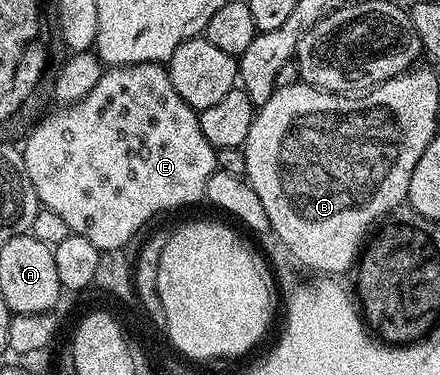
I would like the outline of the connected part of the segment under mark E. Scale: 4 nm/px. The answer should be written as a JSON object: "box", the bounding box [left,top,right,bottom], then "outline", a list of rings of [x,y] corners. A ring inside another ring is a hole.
{"box":[22,62,216,251],"outline":[[[147,62],[146,64],[134,64],[133,66],[114,66],[105,69],[103,76],[98,80],[98,84],[94,84],[94,88],[90,88],[90,92],[82,100],[73,102],[71,104],[61,105],[60,110],[56,110],[51,114],[51,112],[45,113],[41,117],[40,121],[28,131],[26,137],[22,142],[22,153],[24,156],[24,163],[26,164],[26,172],[30,176],[30,184],[34,184],[34,192],[40,197],[40,205],[45,210],[57,213],[58,216],[62,218],[69,226],[71,233],[77,234],[78,236],[86,236],[86,240],[90,240],[90,244],[97,246],[100,251],[108,250],[124,250],[127,247],[127,242],[143,228],[144,222],[151,220],[155,214],[160,214],[163,210],[176,210],[179,206],[192,206],[195,202],[203,203],[205,201],[204,193],[206,192],[206,184],[210,180],[210,176],[216,173],[216,147],[210,144],[210,140],[206,140],[206,136],[202,136],[202,128],[200,127],[200,115],[197,111],[190,108],[190,104],[186,104],[186,100],[182,100],[182,96],[178,96],[178,92],[174,92],[174,84],[170,84],[170,76],[168,75],[167,69],[159,62]]]}

